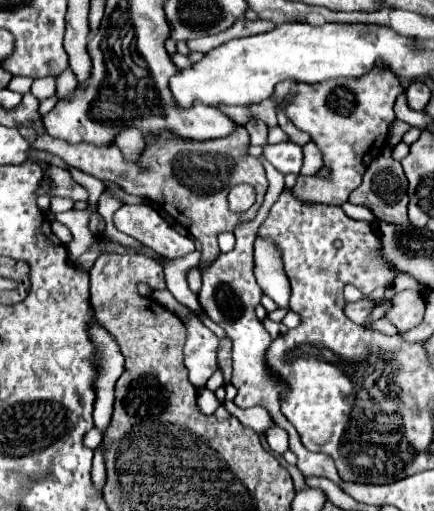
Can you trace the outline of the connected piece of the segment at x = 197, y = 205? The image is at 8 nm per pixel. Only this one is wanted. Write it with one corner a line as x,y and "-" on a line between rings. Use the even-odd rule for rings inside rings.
240,125
236,131
232,131
228,137
222,139
210,139
210,141
184,141
178,135
162,133
160,137
152,139
144,155
138,163
126,163
122,157
122,151
116,145
108,147
96,147
92,143
80,143
80,145
68,145
66,141
48,137
48,133
42,133
32,143
38,151
48,151
58,157
62,157
68,165
94,175
102,181
114,181
118,183
126,193
148,197
164,207
166,213
170,213
182,227
186,227
192,237
202,247
202,259
198,263
198,269
204,269
204,265
210,265
220,255
218,249
218,233
232,231
240,221
254,219
258,207
262,205
264,193
268,189
268,179
264,173
262,163
256,157
248,155
250,147
250,135
-
140,165
148,165
146,171
140,171
-
248,183
256,189
256,203
246,213
232,213
228,209
228,191
238,185

